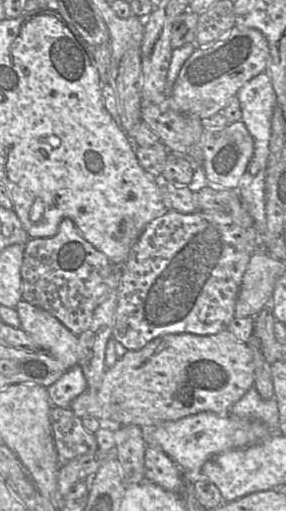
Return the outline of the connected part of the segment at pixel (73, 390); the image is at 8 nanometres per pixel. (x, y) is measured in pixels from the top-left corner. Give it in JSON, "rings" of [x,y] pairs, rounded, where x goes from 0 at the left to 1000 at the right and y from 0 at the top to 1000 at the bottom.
{"rings":[[[280,716],[238,722],[217,738],[164,759],[189,796],[241,798],[248,787],[304,761],[304,746]]]}

